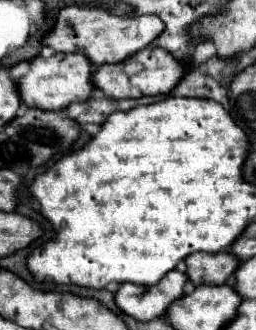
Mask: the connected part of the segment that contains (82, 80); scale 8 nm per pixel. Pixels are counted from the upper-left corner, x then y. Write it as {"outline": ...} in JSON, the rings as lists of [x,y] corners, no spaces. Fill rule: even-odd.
{"outline":[[[56,53],[52,57],[36,55],[28,61],[30,71],[16,81],[16,91],[26,107],[40,111],[60,111],[76,101],[86,101],[94,91],[92,65],[78,53]]]}

